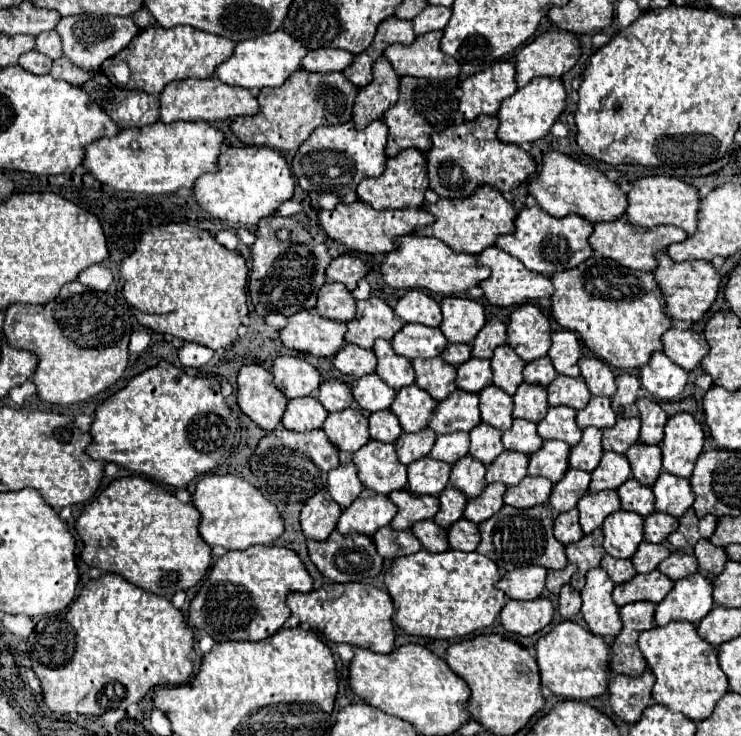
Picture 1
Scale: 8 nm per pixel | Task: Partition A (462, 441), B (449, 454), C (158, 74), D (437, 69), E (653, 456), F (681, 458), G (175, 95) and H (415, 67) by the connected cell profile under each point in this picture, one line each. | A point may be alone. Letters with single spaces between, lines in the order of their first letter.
A B
C
D H
E
F
G

